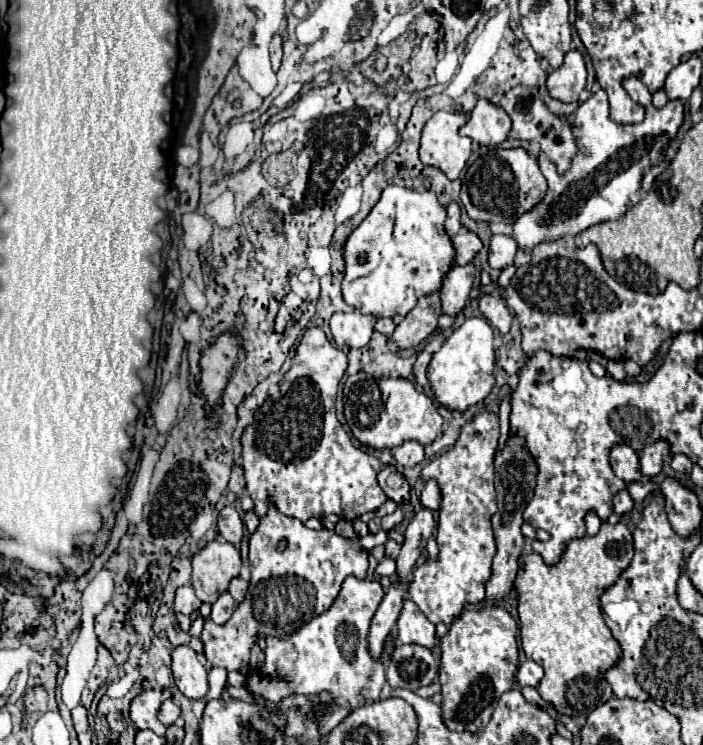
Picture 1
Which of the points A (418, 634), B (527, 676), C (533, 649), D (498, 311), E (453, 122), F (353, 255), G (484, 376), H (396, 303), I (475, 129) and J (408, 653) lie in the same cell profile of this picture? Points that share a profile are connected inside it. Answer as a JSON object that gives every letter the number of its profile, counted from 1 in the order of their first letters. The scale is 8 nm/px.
{"A":1,"B":2,"C":3,"D":4,"E":5,"F":6,"G":7,"H":6,"I":8,"J":9}

